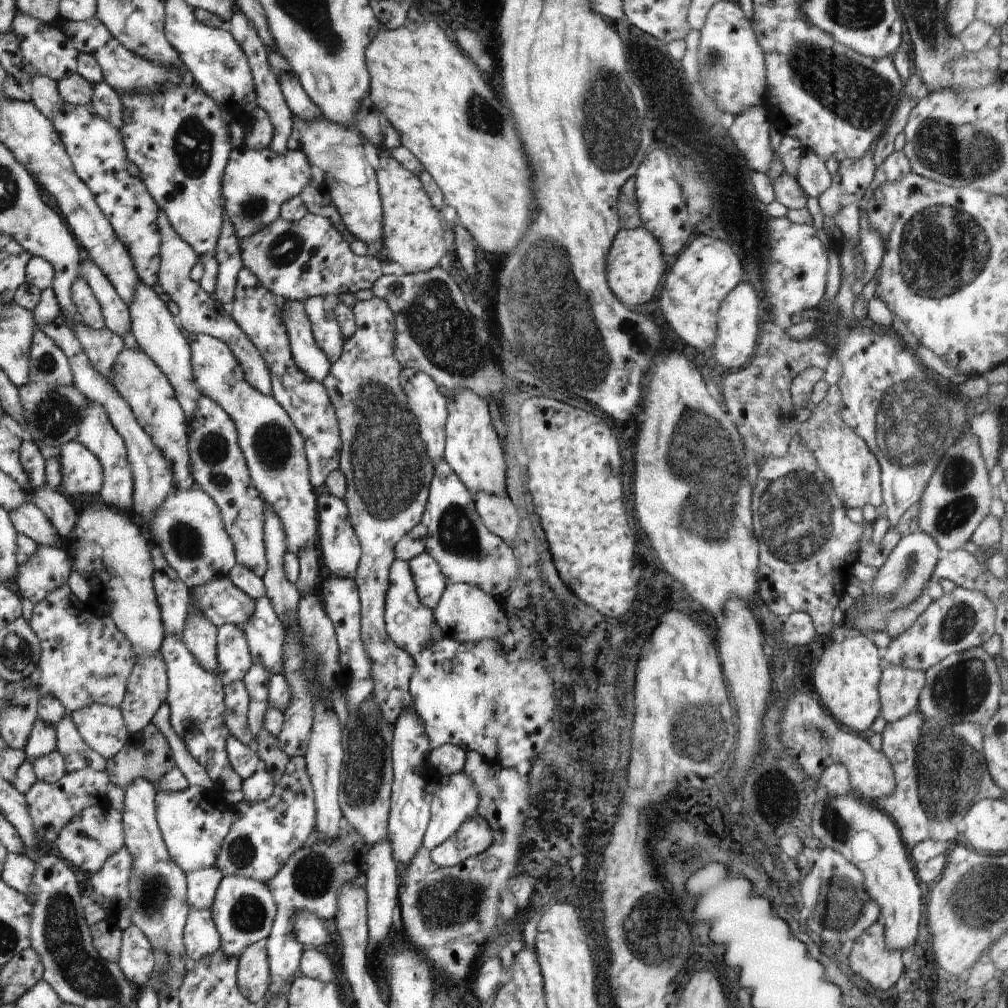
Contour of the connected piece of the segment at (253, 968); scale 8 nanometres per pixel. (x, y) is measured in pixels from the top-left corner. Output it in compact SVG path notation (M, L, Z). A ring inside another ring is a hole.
M266 940L251 944L237 960L236 985L248 1001L262 1005L269 987Z

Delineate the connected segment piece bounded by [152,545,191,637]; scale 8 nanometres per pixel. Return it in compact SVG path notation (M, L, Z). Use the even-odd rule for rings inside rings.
M158 545L153 548L152 555L153 587L161 610L165 636L180 637L186 626L191 590L178 578Z

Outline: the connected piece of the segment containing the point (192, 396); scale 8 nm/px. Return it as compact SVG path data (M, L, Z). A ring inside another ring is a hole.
M138 282L129 308L130 314L133 316L132 334L136 338L139 348L144 350L166 375L166 378L169 378L175 397L189 421L196 415L201 390L197 387L193 376L191 346L187 338L184 338L184 335L176 327L173 316L168 311L168 306L164 300L161 300L159 294L149 285Z

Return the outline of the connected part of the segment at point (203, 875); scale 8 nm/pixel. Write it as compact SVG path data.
M216 867L198 869L186 873L187 878L187 903L190 908L198 910L210 909L219 882L224 876L222 871Z

